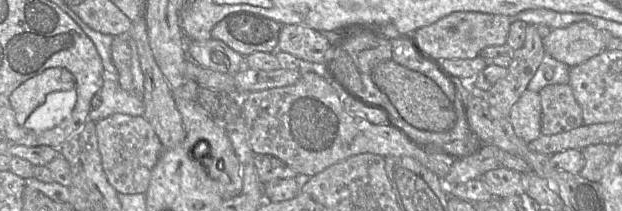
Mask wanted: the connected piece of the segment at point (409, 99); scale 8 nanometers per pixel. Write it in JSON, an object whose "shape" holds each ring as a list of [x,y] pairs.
{"shape":[[[393,60],[377,64],[372,71],[376,86],[384,92],[401,117],[421,131],[442,133],[451,130],[457,122],[454,103],[441,88],[424,74],[401,66]]]}

